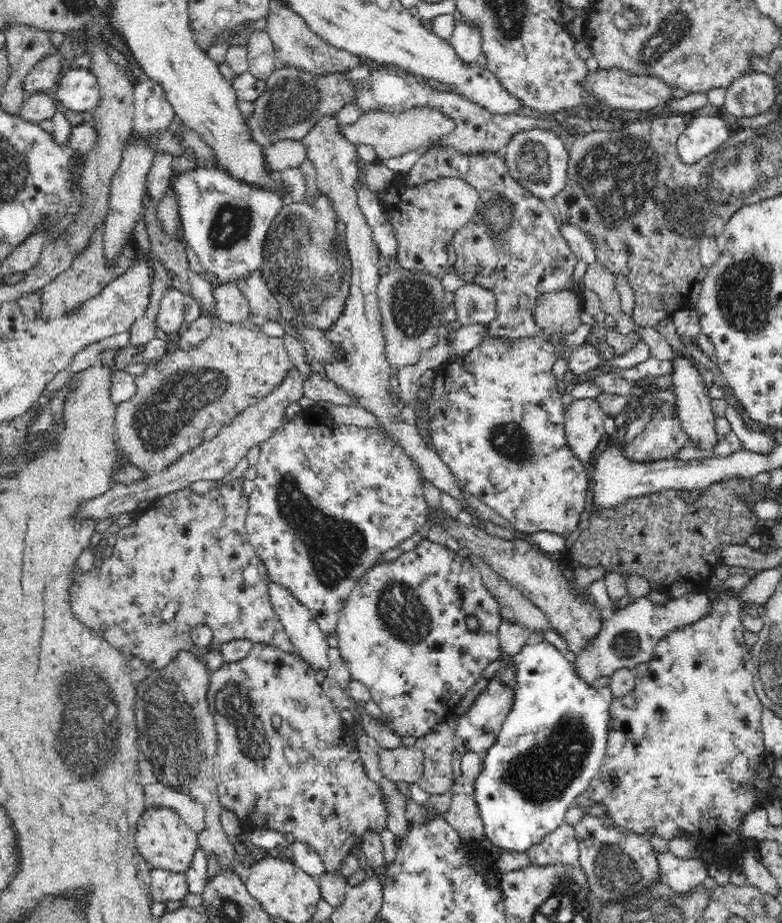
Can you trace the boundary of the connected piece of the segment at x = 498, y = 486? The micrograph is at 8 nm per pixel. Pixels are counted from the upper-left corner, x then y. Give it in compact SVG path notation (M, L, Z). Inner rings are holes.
M544 335L520 338L515 342L484 336L481 344L473 350L461 357L452 356L438 369L432 370L434 372L432 403L428 404L427 412L429 415L428 431L435 452L456 476L460 486L477 496L500 516L509 520L517 533L522 536L542 531L554 532L560 536L569 536L571 532L576 530L578 522L580 522L580 516L586 510L586 494L588 494L588 484L590 484L591 465L578 461L578 458L575 458L575 455L567 448L564 428L565 411L561 402L562 395L558 391L558 379L552 374L552 367L557 360L559 358L556 349L554 349L554 344L550 343L549 338Z

